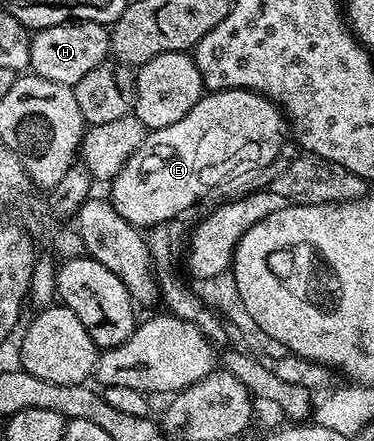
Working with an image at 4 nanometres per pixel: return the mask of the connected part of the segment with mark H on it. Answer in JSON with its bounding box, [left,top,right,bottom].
[29,22,111,87]

